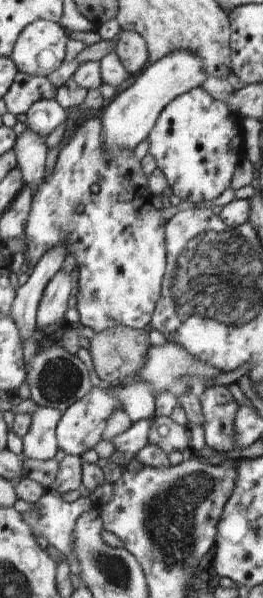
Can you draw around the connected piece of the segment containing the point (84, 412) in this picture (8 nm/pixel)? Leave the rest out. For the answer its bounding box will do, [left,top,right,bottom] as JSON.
[57,385,122,457]

